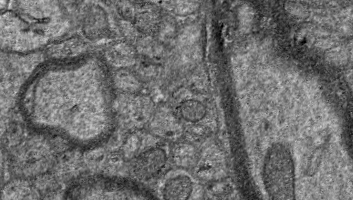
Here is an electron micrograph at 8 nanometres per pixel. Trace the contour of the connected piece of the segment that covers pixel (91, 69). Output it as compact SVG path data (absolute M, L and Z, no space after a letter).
M94 59L76 69L57 68L46 73L34 91L34 125L66 133L80 142L95 139L106 127L102 77L102 70Z

